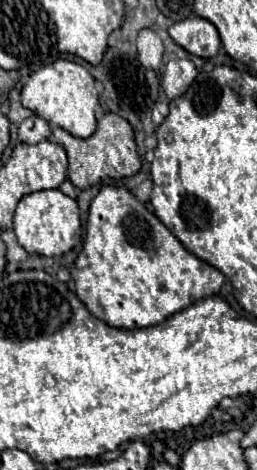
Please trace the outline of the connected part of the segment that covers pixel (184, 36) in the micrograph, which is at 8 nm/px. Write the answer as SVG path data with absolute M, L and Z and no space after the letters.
M190 16L188 20L180 20L168 32L172 40L190 54L196 54L200 58L212 58L218 54L220 48L218 30L212 22L200 16Z

